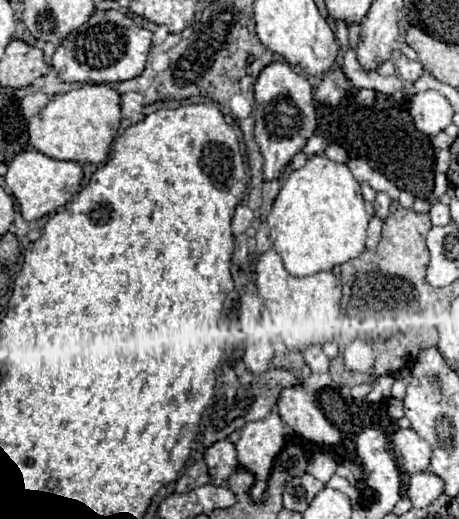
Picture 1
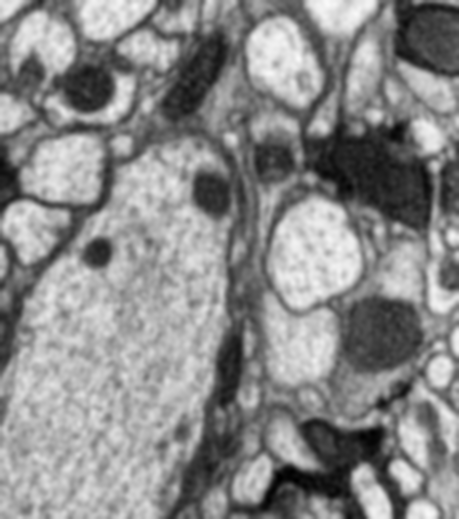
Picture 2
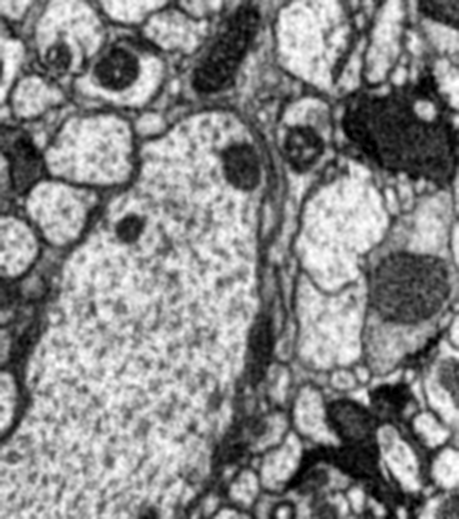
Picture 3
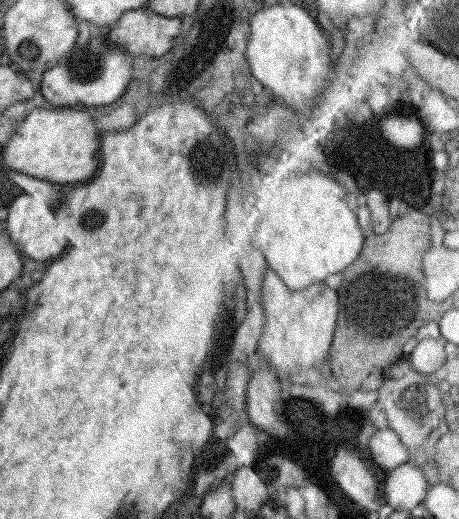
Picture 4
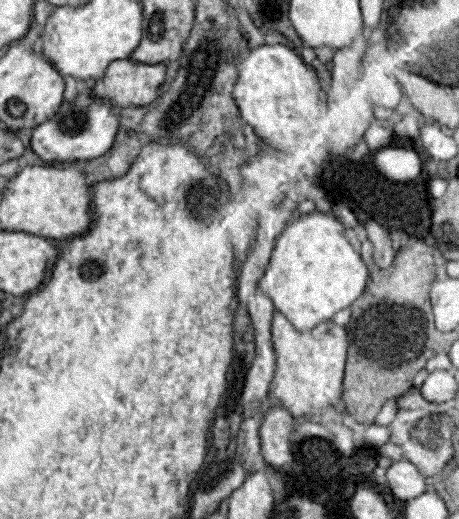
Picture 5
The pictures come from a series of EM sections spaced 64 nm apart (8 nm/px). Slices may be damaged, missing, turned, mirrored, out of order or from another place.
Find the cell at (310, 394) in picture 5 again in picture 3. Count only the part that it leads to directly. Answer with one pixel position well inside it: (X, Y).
(334, 330)

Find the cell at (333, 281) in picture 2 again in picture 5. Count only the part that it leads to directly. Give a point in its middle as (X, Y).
(314, 273)

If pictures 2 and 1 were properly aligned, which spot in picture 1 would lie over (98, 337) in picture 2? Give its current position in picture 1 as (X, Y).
(99, 295)

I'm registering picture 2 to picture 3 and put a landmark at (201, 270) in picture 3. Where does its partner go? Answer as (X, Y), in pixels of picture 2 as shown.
(172, 291)

